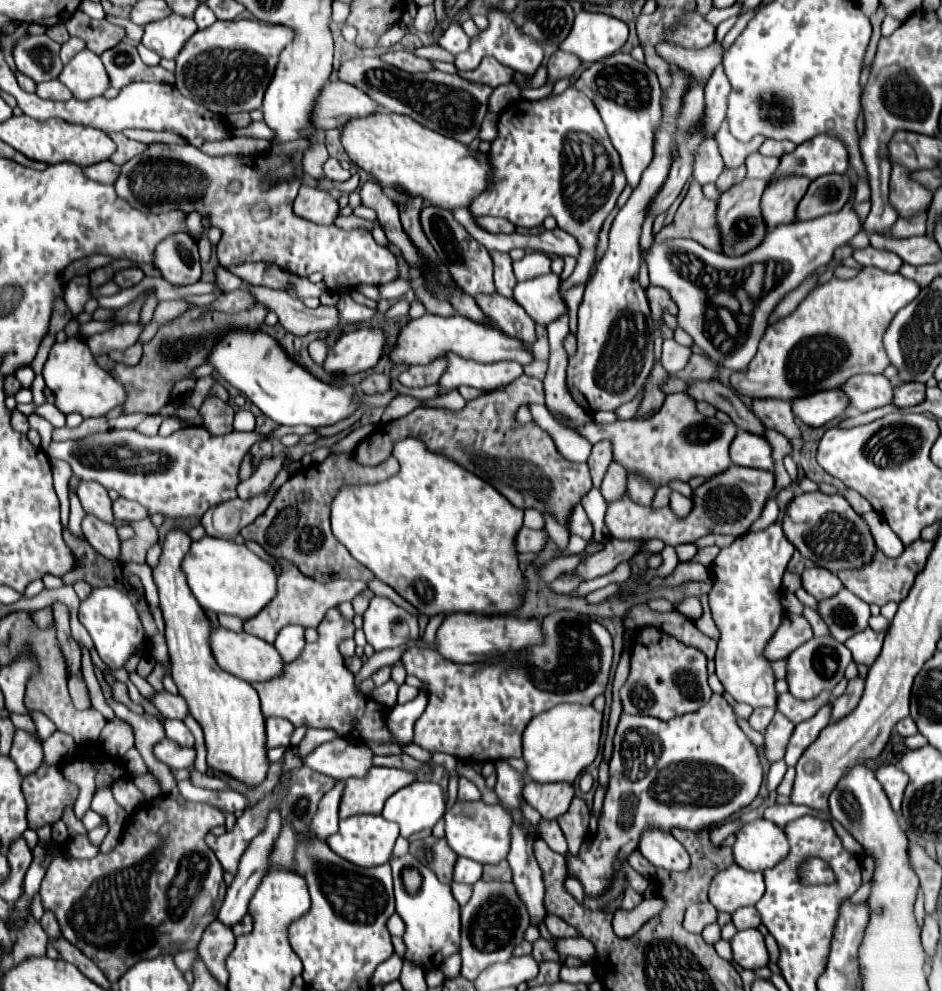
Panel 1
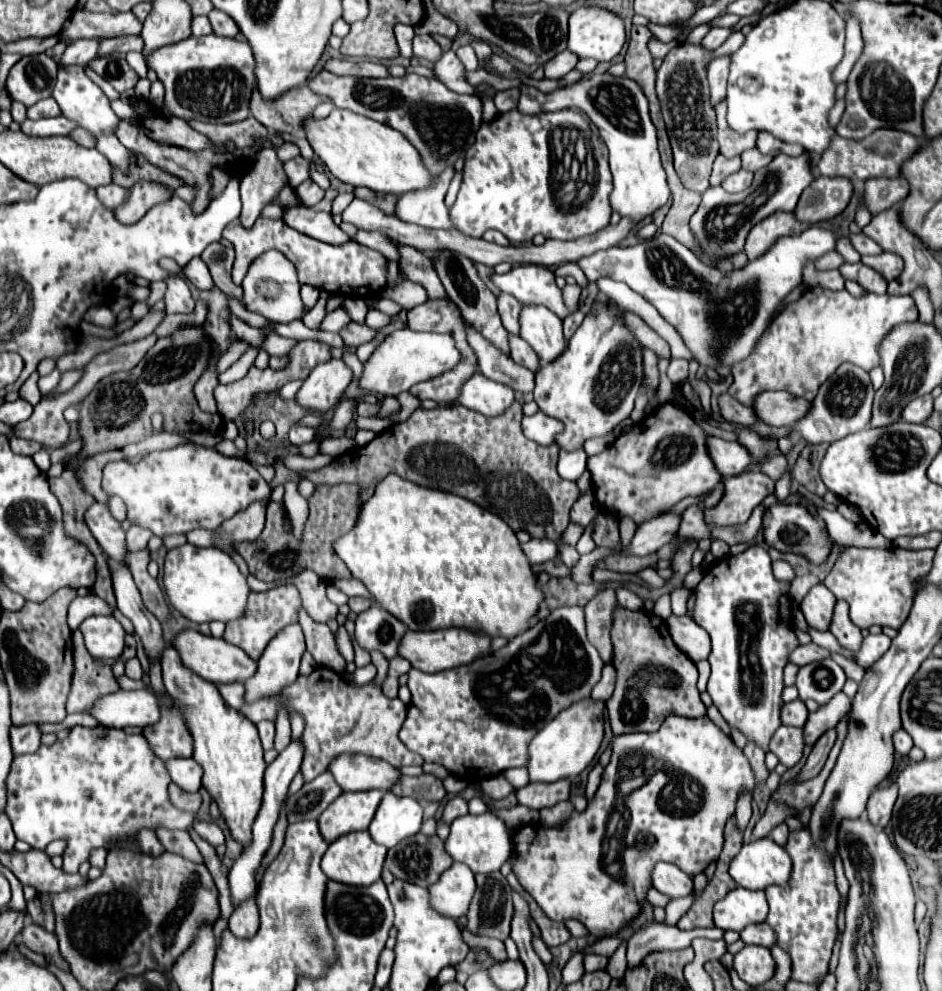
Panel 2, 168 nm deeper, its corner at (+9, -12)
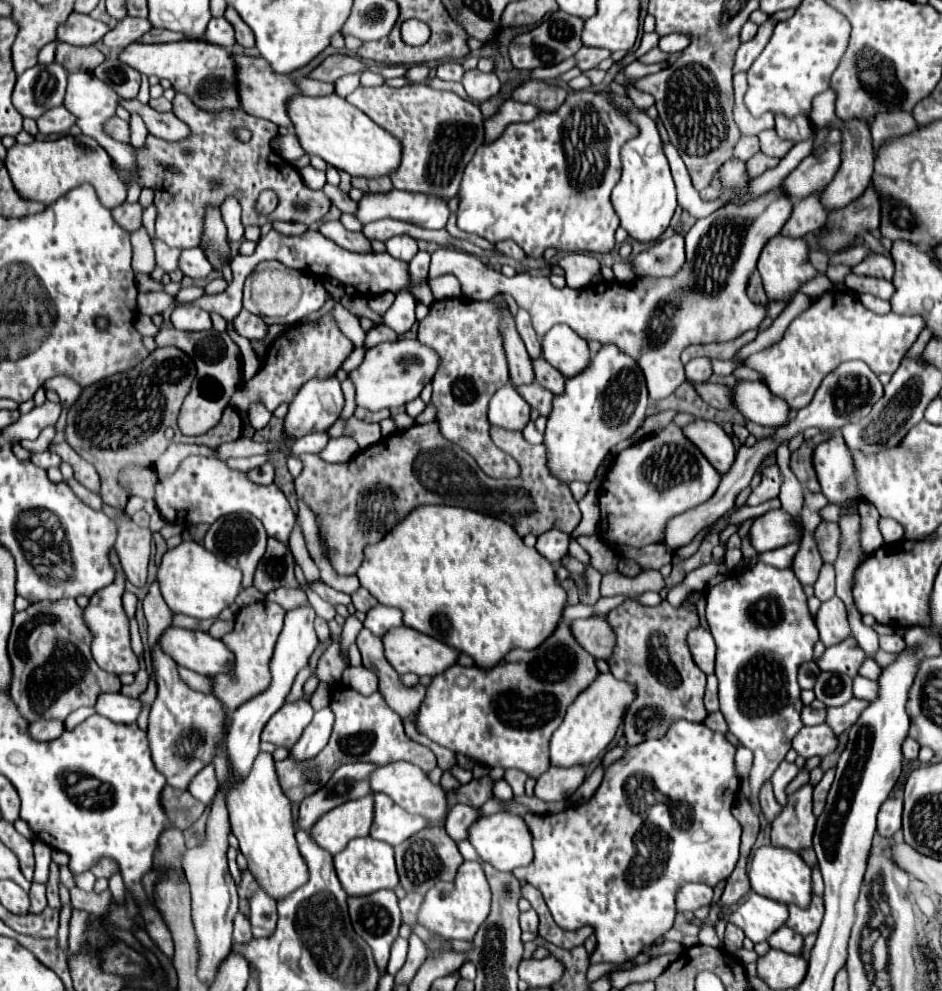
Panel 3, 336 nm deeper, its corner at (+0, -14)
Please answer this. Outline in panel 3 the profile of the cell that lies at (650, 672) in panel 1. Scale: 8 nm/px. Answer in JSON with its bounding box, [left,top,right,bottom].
[608,600,708,746]

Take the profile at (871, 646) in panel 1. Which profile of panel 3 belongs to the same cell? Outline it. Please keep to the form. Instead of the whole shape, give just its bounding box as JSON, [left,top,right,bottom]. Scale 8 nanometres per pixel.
[880,634,906,654]

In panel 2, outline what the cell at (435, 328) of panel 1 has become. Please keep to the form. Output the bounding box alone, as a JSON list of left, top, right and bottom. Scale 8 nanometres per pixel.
[359,328,459,396]

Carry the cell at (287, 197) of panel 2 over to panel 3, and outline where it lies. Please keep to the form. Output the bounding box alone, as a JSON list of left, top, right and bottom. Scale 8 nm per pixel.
[136,94,332,246]

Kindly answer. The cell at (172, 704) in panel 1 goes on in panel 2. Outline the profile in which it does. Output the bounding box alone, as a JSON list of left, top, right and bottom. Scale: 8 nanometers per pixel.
[87,690,159,728]

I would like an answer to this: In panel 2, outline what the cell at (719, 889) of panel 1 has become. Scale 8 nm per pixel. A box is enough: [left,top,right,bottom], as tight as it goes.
[713,888,769,932]

